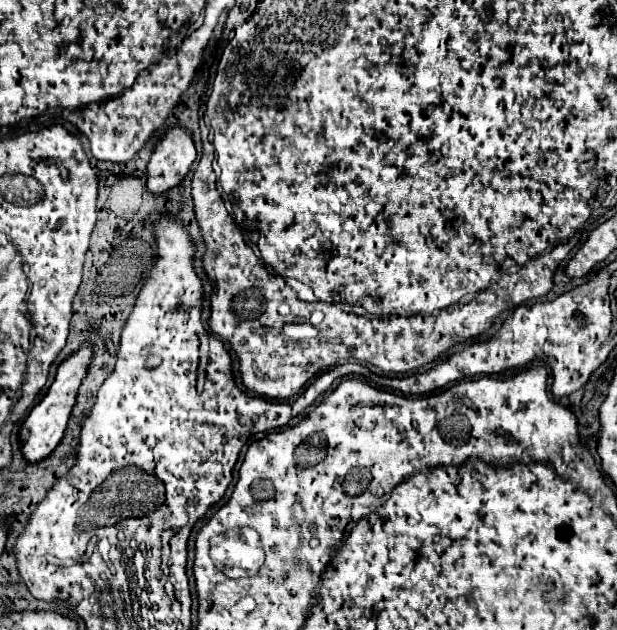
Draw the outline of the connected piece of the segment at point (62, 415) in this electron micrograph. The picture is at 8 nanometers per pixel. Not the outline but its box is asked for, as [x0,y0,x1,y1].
[19,345,93,463]

